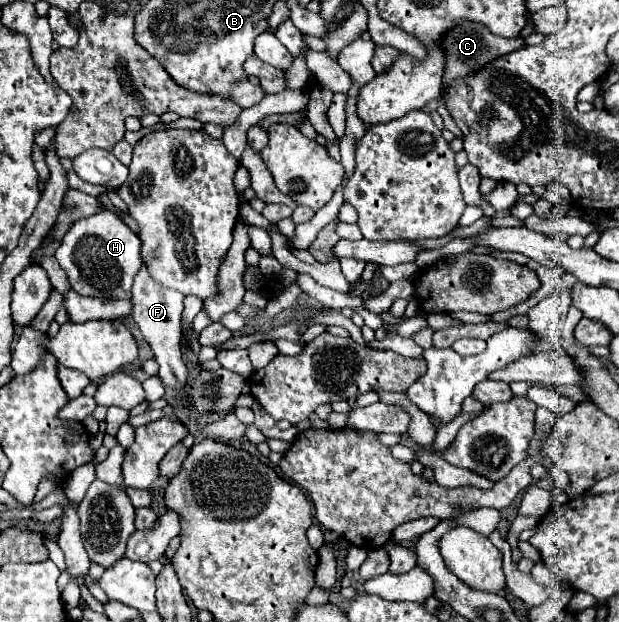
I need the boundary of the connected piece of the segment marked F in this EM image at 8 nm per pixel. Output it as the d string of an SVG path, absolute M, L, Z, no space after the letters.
M143 260L143 266L139 270L139 274L135 276L133 288L131 288L133 300L135 300L135 312L133 312L133 320L137 322L143 338L149 342L155 360L159 362L159 376L163 380L165 386L173 388L173 390L181 390L187 384L187 366L181 358L181 312L183 312L183 294L175 292L171 288L161 286L159 282L155 282L147 270L147 264Z

